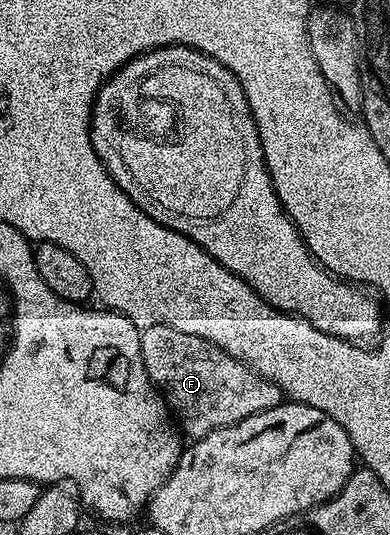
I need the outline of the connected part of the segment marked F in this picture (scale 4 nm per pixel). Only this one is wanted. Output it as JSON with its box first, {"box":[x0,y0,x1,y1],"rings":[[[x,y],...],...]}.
{"box":[140,325,282,440],"rings":[[[170,325],[143,328],[140,348],[150,381],[168,404],[179,430],[185,436],[188,434],[189,440],[201,439],[206,437],[206,433],[214,433],[214,429],[234,425],[254,413],[274,409],[282,401],[278,385],[266,381],[245,363],[218,349],[218,345],[202,337],[182,333],[182,329],[170,329]]]}

